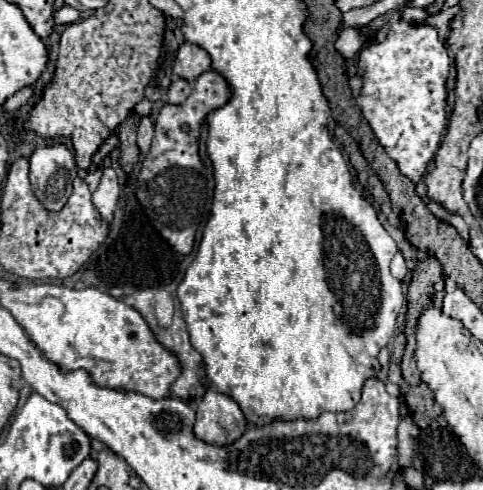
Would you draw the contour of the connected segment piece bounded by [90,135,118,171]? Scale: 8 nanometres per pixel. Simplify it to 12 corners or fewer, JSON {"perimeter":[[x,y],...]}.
{"perimeter":[[112,135],[92,159],[90,171],[102,165],[114,147],[118,147],[116,135]]}

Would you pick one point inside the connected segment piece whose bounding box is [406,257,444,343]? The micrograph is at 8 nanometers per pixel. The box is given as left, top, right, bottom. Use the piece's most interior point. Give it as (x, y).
(427, 279)

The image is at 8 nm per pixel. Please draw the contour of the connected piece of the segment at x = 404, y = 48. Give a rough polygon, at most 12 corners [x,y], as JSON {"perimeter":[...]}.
{"perimeter":[[400,19],[356,103],[418,183],[446,131],[446,45]]}

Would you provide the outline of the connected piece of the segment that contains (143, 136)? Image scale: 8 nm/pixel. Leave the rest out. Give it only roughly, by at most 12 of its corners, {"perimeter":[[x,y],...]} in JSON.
{"perimeter":[[150,117],[138,125],[138,147],[146,155],[154,137]]}

